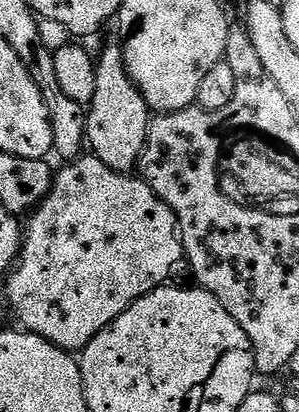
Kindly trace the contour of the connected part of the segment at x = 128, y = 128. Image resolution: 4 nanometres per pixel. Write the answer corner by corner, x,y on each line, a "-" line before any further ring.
117,42
110,43
102,52
97,52
96,93
88,104
86,113
86,141
89,150
108,169
123,173
133,172
142,162
142,151
150,128
152,112
144,101
140,89
132,81
126,68
124,53

